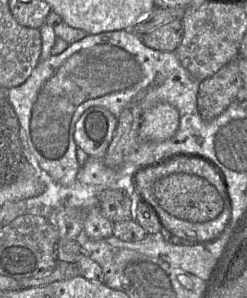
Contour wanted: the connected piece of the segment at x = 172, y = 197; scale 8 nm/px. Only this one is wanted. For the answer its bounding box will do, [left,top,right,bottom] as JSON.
[155,173,223,222]

